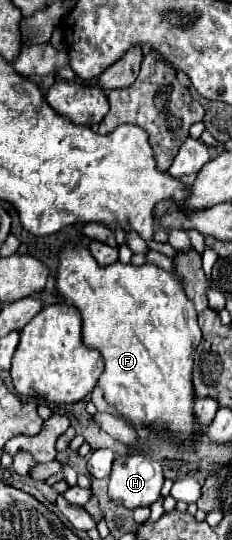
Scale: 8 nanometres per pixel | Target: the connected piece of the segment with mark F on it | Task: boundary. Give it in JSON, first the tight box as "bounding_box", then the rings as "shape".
{"bounding_box":[55,242,209,448],"shape":[[[67,242],[59,252],[55,286],[59,294],[65,300],[71,300],[71,304],[81,312],[85,348],[99,350],[105,362],[105,370],[97,386],[103,390],[103,398],[115,414],[125,418],[133,428],[155,430],[175,448],[185,448],[187,440],[197,442],[207,434],[209,426],[201,424],[193,412],[195,388],[191,382],[193,352],[201,342],[201,330],[191,300],[187,300],[183,288],[179,288],[179,282],[171,272],[165,272],[155,264],[133,266],[113,262],[109,266],[99,266],[87,246]]]}

